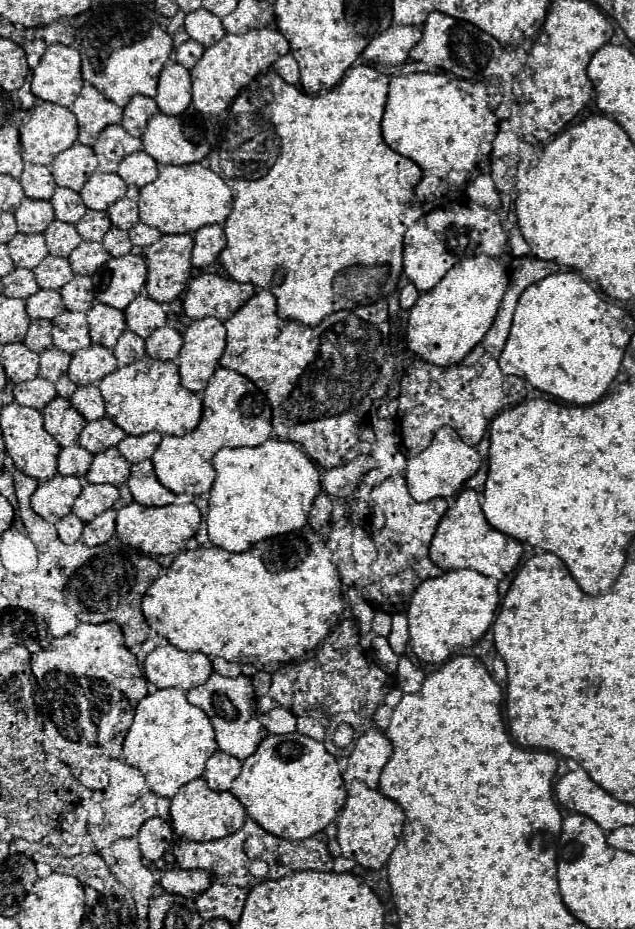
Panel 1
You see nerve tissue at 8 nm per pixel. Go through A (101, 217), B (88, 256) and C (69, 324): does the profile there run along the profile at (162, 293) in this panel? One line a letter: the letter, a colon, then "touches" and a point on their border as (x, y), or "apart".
A: apart
B: apart
C: apart

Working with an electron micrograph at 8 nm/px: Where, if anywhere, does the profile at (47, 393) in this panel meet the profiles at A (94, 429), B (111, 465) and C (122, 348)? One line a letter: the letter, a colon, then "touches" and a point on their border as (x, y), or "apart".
A: apart
B: apart
C: apart

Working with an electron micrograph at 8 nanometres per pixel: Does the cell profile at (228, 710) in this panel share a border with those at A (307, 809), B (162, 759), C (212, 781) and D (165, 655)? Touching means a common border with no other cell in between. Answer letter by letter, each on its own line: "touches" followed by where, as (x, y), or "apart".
A: touches (256, 747)
B: touches (204, 714)
C: touches (228, 754)
D: touches (198, 684)

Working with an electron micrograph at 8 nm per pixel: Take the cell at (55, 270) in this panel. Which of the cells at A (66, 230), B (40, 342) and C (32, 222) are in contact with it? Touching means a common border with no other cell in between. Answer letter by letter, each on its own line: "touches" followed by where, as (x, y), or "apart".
A: touches (57, 256)
B: apart
C: apart

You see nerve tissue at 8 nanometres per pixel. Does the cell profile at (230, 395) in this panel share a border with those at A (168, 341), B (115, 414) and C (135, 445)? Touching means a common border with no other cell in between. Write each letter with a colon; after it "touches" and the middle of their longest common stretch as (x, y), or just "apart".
A: apart
B: touches (182, 433)
C: touches (156, 447)

